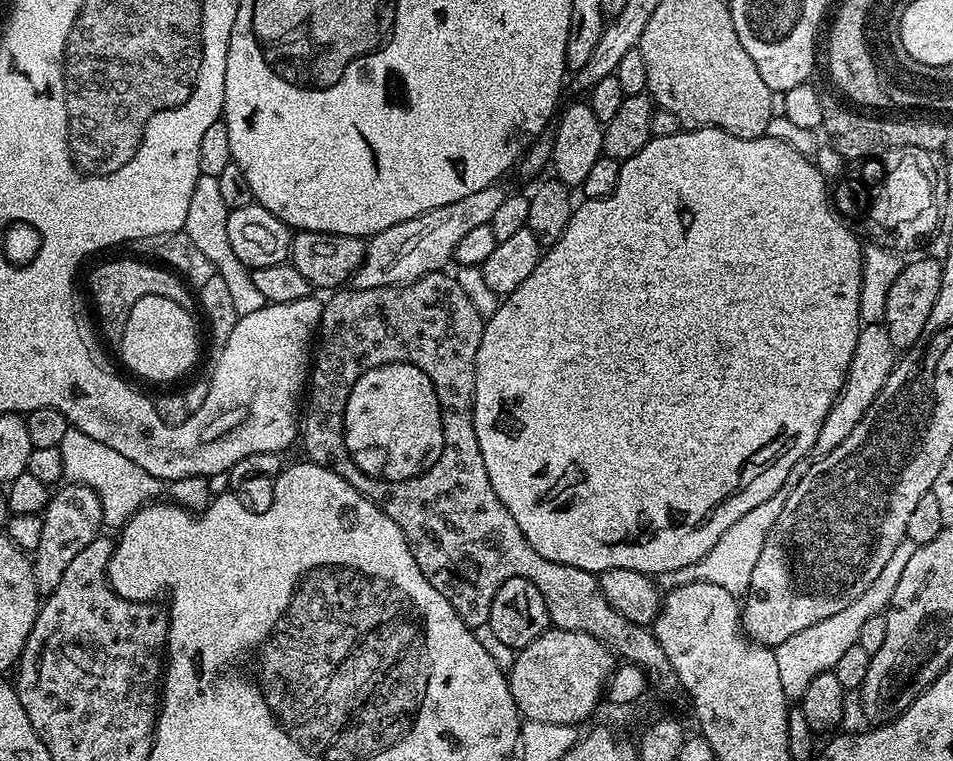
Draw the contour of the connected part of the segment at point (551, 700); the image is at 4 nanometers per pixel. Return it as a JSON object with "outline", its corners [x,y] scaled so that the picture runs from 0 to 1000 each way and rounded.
{"outline":[[[576,824],[575,829],[560,838],[560,844],[540,858],[537,875],[532,879],[531,887],[541,932],[546,934],[550,946],[609,954],[609,950],[624,933],[625,924],[632,920],[632,911],[647,873],[648,867],[642,853],[637,852],[627,838],[611,833],[607,828]]]}

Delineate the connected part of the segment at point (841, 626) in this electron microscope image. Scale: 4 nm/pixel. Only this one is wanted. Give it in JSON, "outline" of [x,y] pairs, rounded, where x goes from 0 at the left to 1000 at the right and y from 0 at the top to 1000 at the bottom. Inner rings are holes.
{"outline":[[[937,739],[930,742],[925,754],[921,754],[921,760],[917,760],[917,765],[913,765],[913,770],[905,775],[905,781],[900,781],[896,791],[892,791],[888,812],[854,817],[854,823],[842,828],[833,838],[825,838],[825,844],[813,848],[816,891],[821,891],[823,911],[828,917],[843,915],[846,901],[854,896],[859,883],[874,882],[879,865],[884,865],[884,859],[888,859],[892,849],[900,846],[900,832],[903,830],[910,813],[922,809],[931,800],[934,786],[938,781],[938,770],[942,770],[942,760],[946,760],[946,740]]]}

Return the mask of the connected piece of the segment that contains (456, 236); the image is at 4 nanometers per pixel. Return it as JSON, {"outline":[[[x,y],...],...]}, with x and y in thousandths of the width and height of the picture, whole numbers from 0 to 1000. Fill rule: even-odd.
{"outline":[[[524,240],[515,242],[481,265],[472,265],[472,271],[462,268],[460,276],[418,292],[418,297],[409,297],[409,302],[401,302],[389,311],[385,317],[380,344],[369,361],[368,377],[388,381],[397,376],[430,373],[452,357],[463,356],[467,351],[465,347],[477,338],[481,318],[485,318],[491,304],[515,294],[531,256],[530,248],[525,246]]]}

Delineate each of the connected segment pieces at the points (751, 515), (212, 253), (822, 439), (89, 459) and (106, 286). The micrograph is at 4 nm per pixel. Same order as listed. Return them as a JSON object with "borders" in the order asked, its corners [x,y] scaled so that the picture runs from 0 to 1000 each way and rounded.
{"borders":[[[[816,645],[808,654],[804,654],[804,660],[800,660],[800,665],[791,665],[791,670],[779,675],[779,681],[774,681],[774,686],[770,686],[770,691],[766,691],[766,696],[762,696],[762,702],[758,702],[758,707],[753,707],[753,712],[749,712],[746,723],[731,741],[704,752],[704,766],[710,769],[724,765],[749,765],[749,770],[768,773],[770,767],[768,757],[776,757],[776,760],[786,757],[789,752],[789,741],[795,739],[795,728],[800,728],[800,717],[804,712],[812,686],[816,686],[816,675],[821,675],[821,665],[826,653],[826,645]]],[[[210,230],[204,244],[204,255],[199,255],[199,276],[195,276],[195,292],[191,302],[203,315],[204,323],[208,323],[208,329],[212,329],[216,339],[220,339],[227,352],[227,361],[236,368],[249,417],[253,417],[267,413],[267,407],[275,407],[279,396],[275,392],[275,385],[268,378],[263,356],[252,343],[250,334],[246,334],[246,323],[241,323],[241,313],[237,307],[240,277],[226,231]]],[[[927,424],[907,426],[900,439],[900,455],[896,455],[896,470],[892,476],[892,486],[888,491],[886,510],[881,522],[875,528],[871,544],[867,544],[867,555],[863,555],[863,565],[854,581],[851,598],[859,602],[871,597],[875,586],[879,586],[891,573],[892,565],[905,555],[909,539],[921,523],[930,497],[940,485],[942,460],[938,449],[934,449],[934,439],[929,434]]],[[[71,562],[62,590],[68,629],[72,635],[90,637],[103,649],[110,693],[115,691],[119,696],[129,693],[145,669],[167,653],[165,649],[170,641],[169,632],[153,622],[143,607],[137,607],[136,602],[129,601],[124,593],[116,591],[115,586],[100,580],[81,562]]],[[[151,339],[137,340],[113,342],[100,348],[105,357],[105,396],[99,401],[99,409],[105,419],[106,434],[118,445],[118,449],[126,448],[128,434],[132,428],[132,418],[136,407],[141,407],[141,397],[146,397],[149,392],[154,389],[178,392],[187,397],[187,402],[196,406],[200,406],[204,399],[204,389],[198,375],[184,357]]]]}

